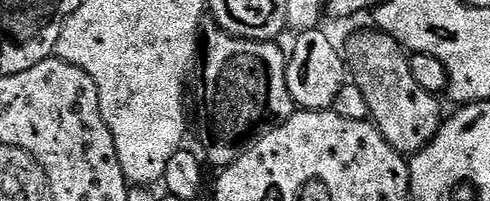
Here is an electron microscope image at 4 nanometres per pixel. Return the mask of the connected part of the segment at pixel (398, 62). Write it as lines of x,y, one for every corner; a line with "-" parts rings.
380,29
358,30
342,44
347,71
352,82
365,95
376,128
401,155
420,152
436,136
444,121
441,101
418,85
410,71
408,56
397,40

